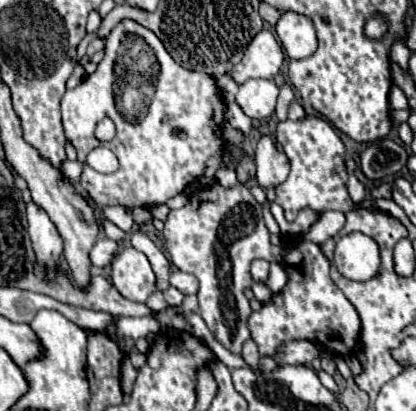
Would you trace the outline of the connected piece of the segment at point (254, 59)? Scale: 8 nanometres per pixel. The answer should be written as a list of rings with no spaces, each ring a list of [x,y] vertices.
[[[262,30],[258,36],[250,42],[250,48],[244,52],[244,58],[240,64],[232,68],[232,80],[236,84],[244,84],[250,78],[274,78],[280,72],[280,66],[284,62],[282,48],[272,32]]]

